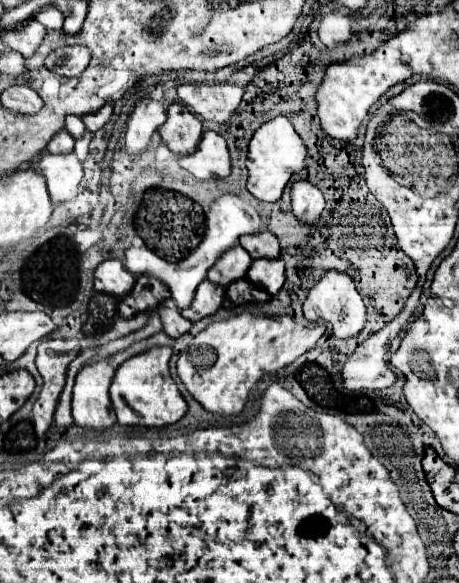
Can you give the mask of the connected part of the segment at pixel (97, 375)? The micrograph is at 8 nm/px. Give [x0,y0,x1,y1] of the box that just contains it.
[72,332,174,430]

